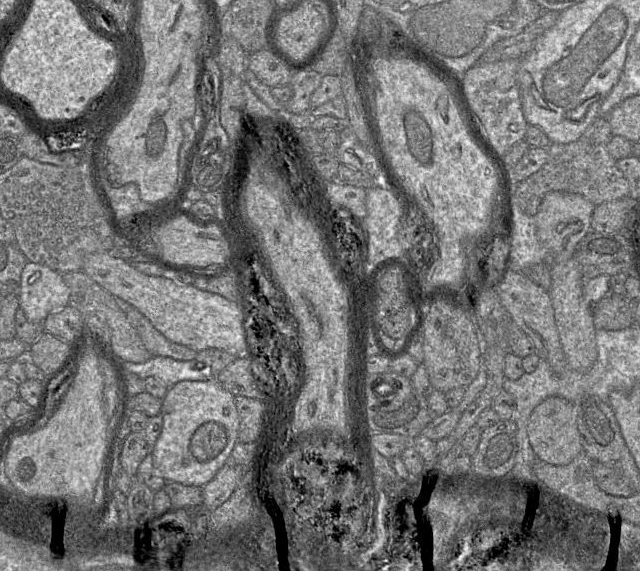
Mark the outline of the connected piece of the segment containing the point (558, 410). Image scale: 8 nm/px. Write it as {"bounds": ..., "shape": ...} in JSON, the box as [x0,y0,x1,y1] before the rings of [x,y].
{"bounds":[527,396,583,465],"shape":[[[550,396],[534,408],[527,423],[527,433],[537,458],[552,465],[567,465],[583,450],[576,408],[572,402],[559,396]]]}

